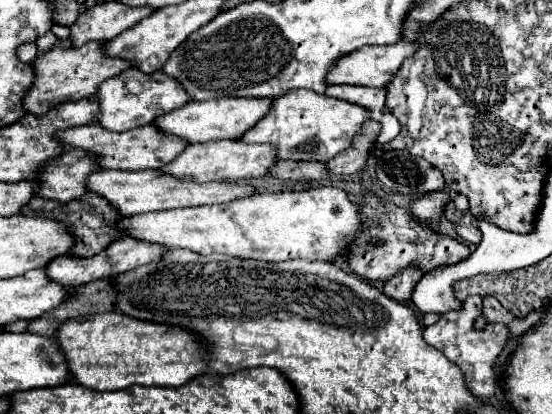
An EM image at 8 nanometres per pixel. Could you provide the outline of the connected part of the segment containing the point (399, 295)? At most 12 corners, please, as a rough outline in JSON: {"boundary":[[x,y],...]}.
{"boundary":[[410,267],[384,283],[384,293],[410,303],[422,271]]}

